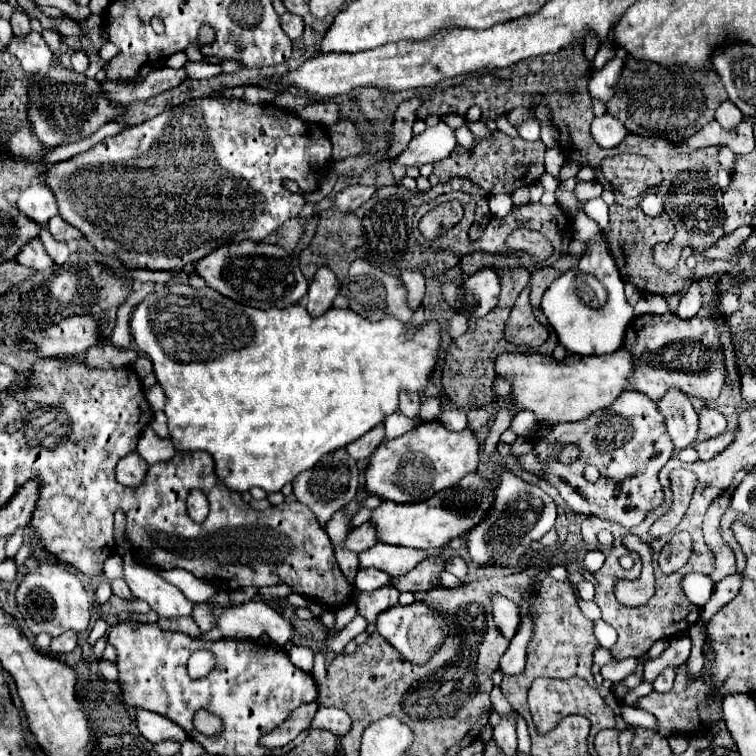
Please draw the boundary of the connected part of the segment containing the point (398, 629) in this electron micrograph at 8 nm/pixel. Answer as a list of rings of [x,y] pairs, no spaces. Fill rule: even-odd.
[[[414,602],[410,606],[394,606],[382,612],[376,620],[376,630],[412,664],[426,664],[434,652],[440,650],[442,642],[448,636],[448,624],[440,612],[432,610],[424,602]]]

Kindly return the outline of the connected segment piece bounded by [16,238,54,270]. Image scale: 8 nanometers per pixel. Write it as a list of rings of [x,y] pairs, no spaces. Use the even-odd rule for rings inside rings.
[[[36,238],[32,242],[28,242],[24,246],[24,250],[16,256],[16,260],[22,264],[22,266],[30,266],[34,270],[44,270],[44,268],[52,268],[54,266],[54,260],[46,254],[42,242]]]

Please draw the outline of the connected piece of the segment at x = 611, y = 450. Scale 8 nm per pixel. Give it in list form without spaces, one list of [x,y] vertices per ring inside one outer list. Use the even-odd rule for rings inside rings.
[[[624,390],[610,408],[594,412],[586,420],[556,424],[540,430],[536,436],[536,452],[548,460],[544,478],[552,484],[566,504],[580,514],[594,514],[606,520],[614,520],[624,528],[638,526],[644,516],[664,502],[664,492],[658,482],[660,468],[670,460],[674,446],[664,428],[664,416],[656,402],[636,390]],[[574,442],[582,450],[582,458],[570,466],[556,462],[556,452],[562,444]],[[594,464],[600,472],[596,482],[584,478],[584,468]]]

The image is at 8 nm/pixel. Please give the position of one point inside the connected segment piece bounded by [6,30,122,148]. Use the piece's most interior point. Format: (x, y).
(65, 107)

